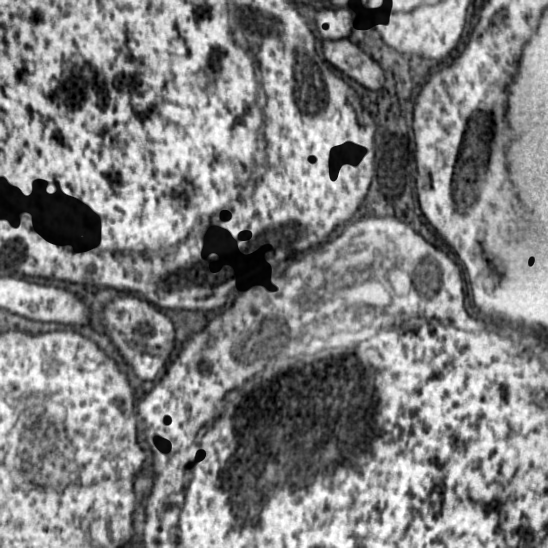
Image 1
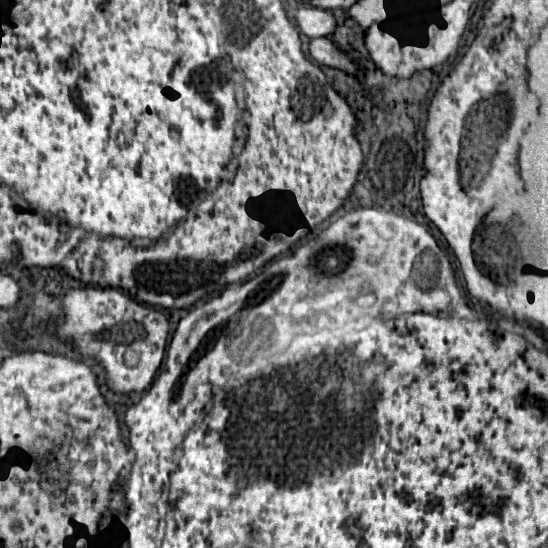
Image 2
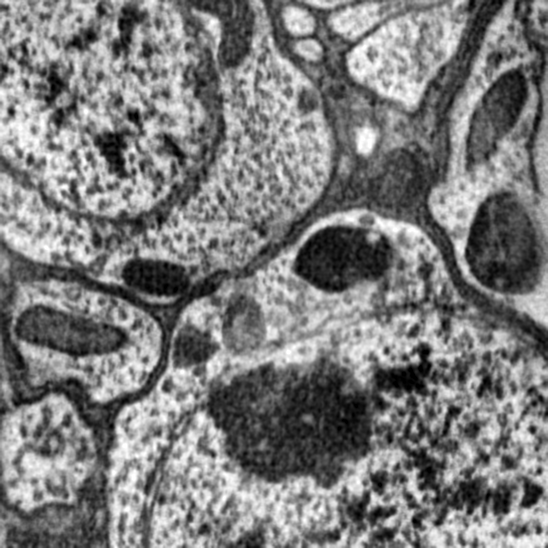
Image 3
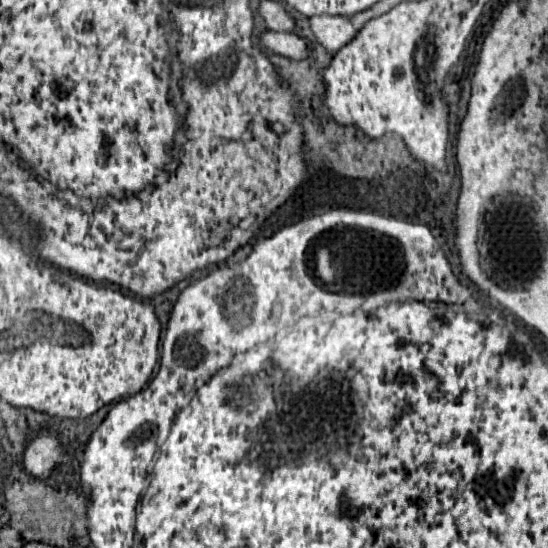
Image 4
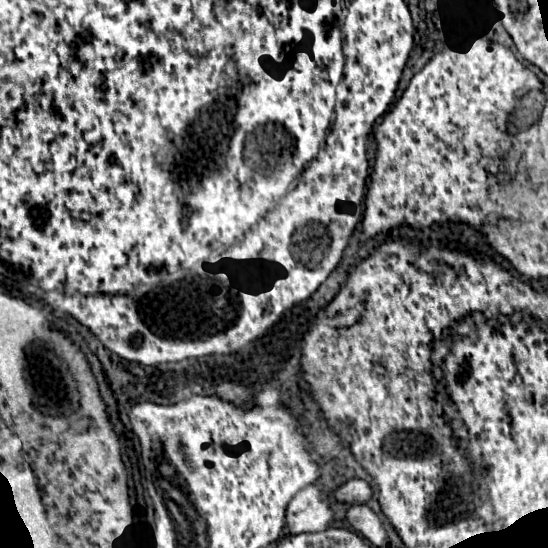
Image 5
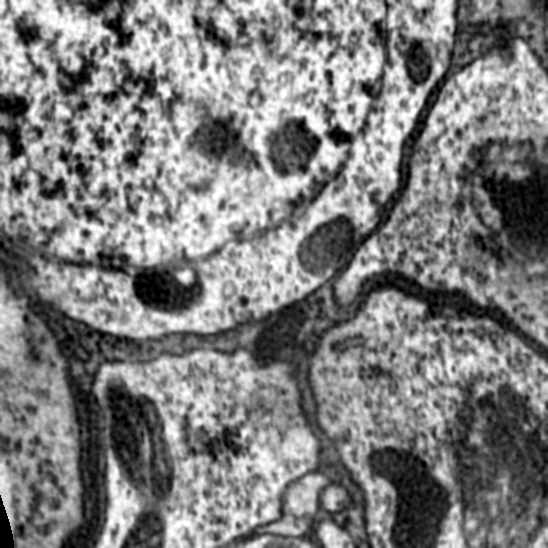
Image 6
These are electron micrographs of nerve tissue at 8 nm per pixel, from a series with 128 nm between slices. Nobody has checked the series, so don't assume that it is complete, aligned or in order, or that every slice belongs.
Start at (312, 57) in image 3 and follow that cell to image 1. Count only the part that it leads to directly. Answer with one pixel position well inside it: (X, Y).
(343, 54)

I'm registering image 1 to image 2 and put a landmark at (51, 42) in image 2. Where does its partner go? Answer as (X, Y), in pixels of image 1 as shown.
(51, 42)

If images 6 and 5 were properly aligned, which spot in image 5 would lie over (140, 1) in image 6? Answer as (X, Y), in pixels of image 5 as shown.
(99, 25)

